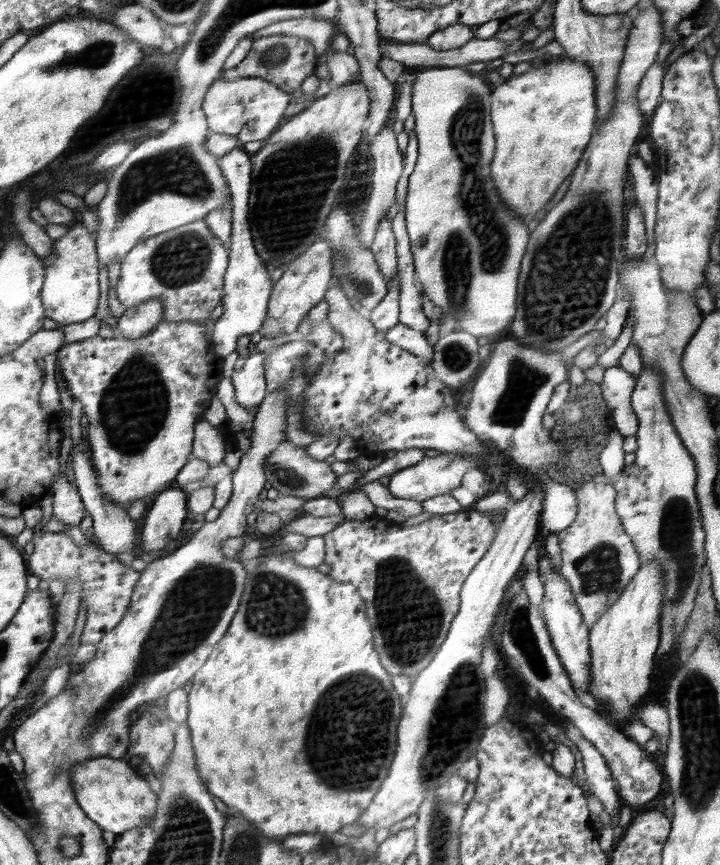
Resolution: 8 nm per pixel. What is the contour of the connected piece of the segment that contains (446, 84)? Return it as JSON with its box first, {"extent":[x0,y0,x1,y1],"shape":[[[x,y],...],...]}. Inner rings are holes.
{"extent":[404,67,531,336],"shape":[[[424,67],[415,76],[412,86],[411,112],[415,118],[415,133],[417,136],[417,161],[409,176],[407,196],[404,202],[405,222],[407,224],[408,236],[410,236],[413,264],[415,266],[415,282],[423,299],[432,300],[437,309],[447,315],[447,320],[454,318],[459,322],[460,329],[472,333],[474,336],[492,336],[498,334],[502,328],[506,328],[514,314],[516,314],[516,284],[518,284],[518,272],[522,256],[527,254],[526,242],[531,240],[530,228],[526,228],[526,222],[520,218],[514,218],[502,204],[494,190],[494,184],[490,180],[490,162],[494,156],[494,134],[490,124],[491,97],[490,88],[480,78],[479,74],[470,74],[464,67]]]}

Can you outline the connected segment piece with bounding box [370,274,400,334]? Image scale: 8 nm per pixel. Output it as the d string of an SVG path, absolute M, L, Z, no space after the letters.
M396 274L388 285L386 296L371 310L371 322L380 334L399 322L399 276Z

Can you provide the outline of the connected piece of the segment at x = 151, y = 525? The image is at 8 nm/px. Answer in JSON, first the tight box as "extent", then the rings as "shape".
{"extent":[141,487,192,552],"shape":[[[167,487],[159,494],[146,516],[141,543],[144,552],[162,552],[182,534],[192,514],[189,496],[181,487]]]}

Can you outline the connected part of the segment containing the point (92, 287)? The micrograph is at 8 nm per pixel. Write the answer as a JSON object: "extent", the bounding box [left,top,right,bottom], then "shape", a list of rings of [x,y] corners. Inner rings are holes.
{"extent":[43,221,100,326],"shape":[[[79,221],[70,227],[68,233],[55,242],[53,251],[49,257],[43,259],[47,264],[47,279],[43,288],[43,301],[48,311],[49,318],[63,323],[64,326],[79,323],[94,318],[100,308],[100,257],[97,236],[90,232],[90,225]]]}

